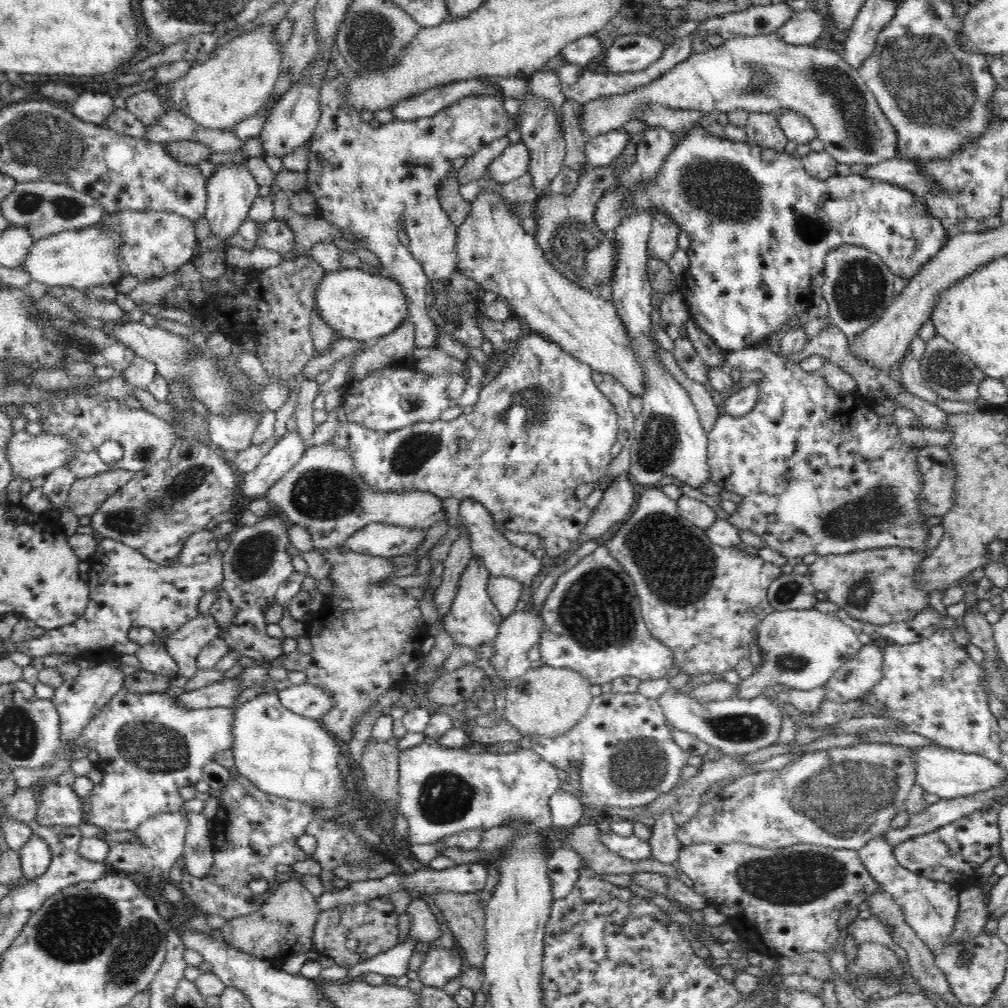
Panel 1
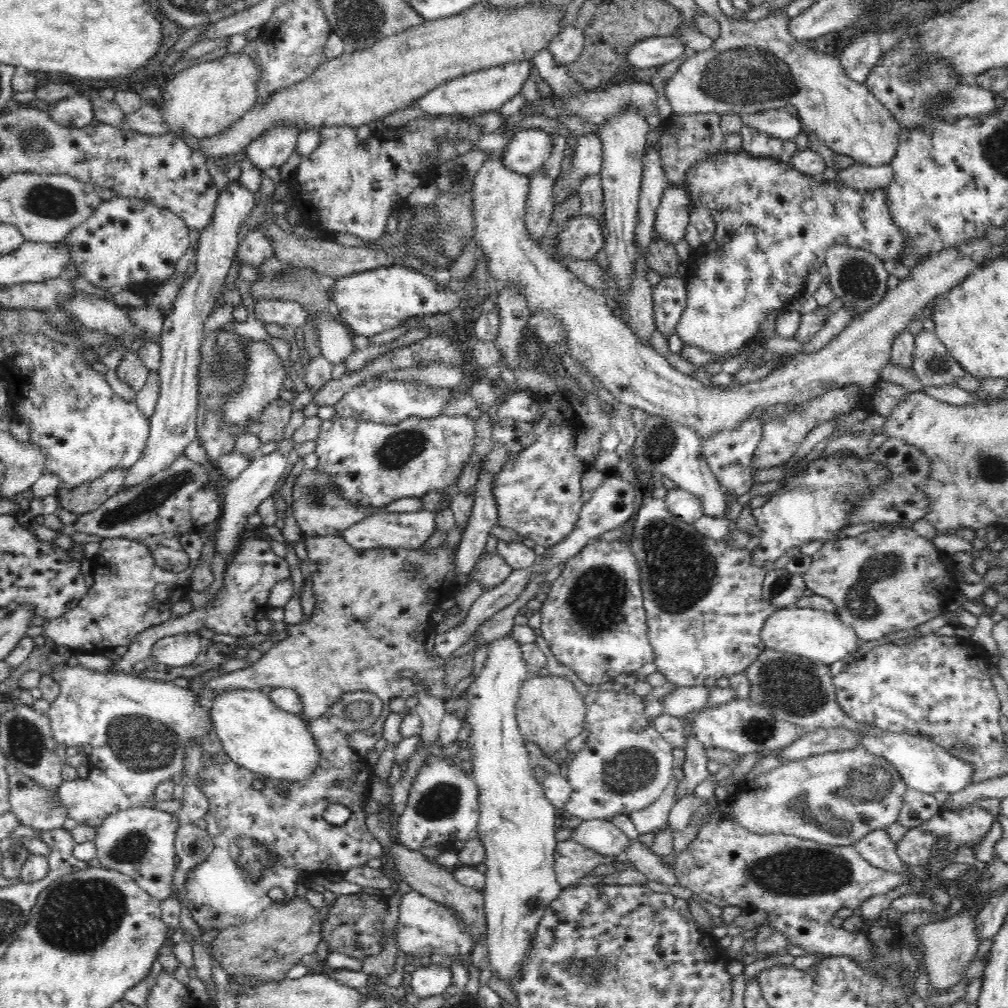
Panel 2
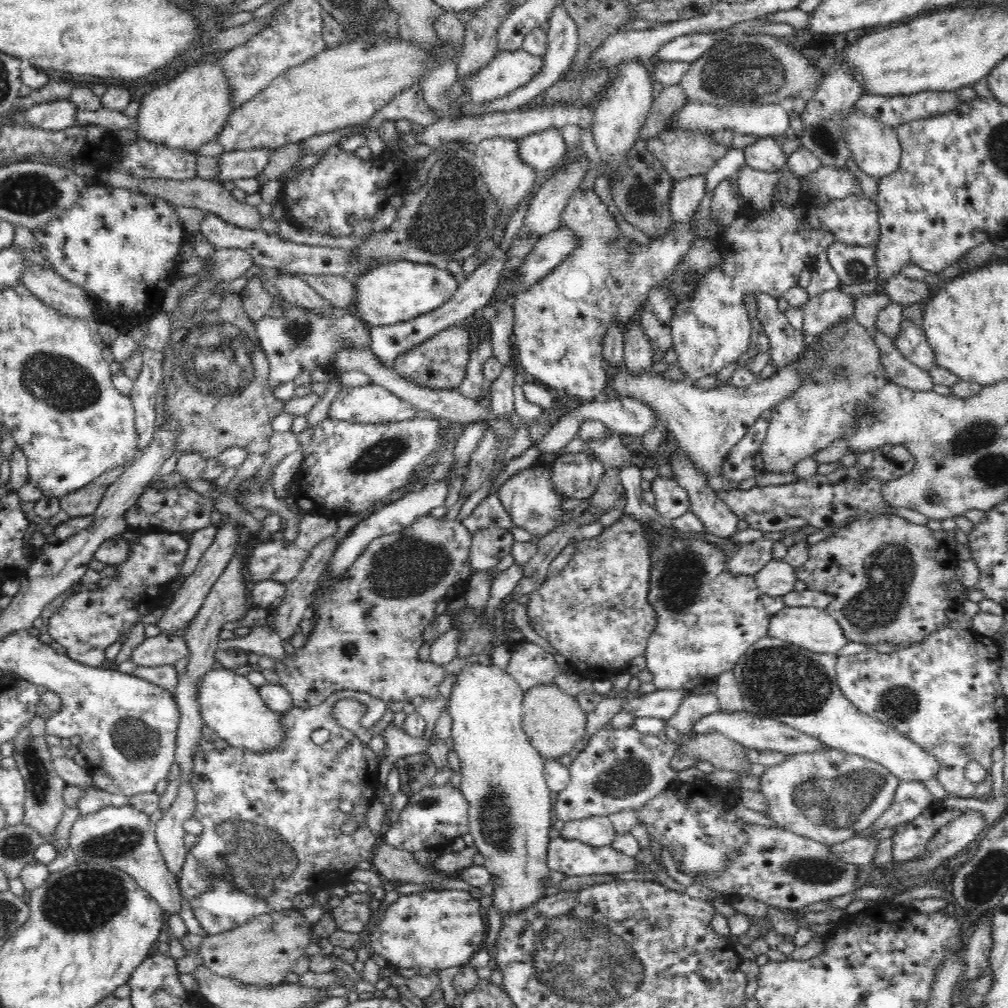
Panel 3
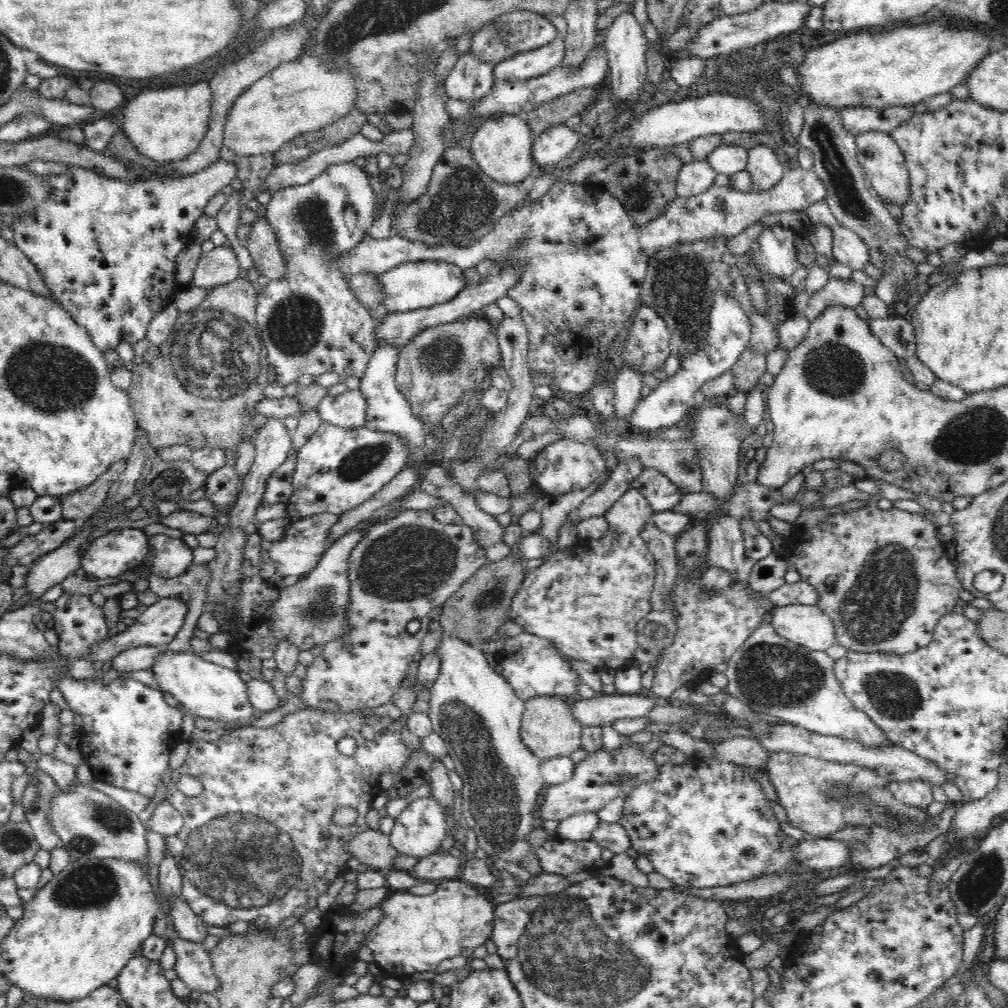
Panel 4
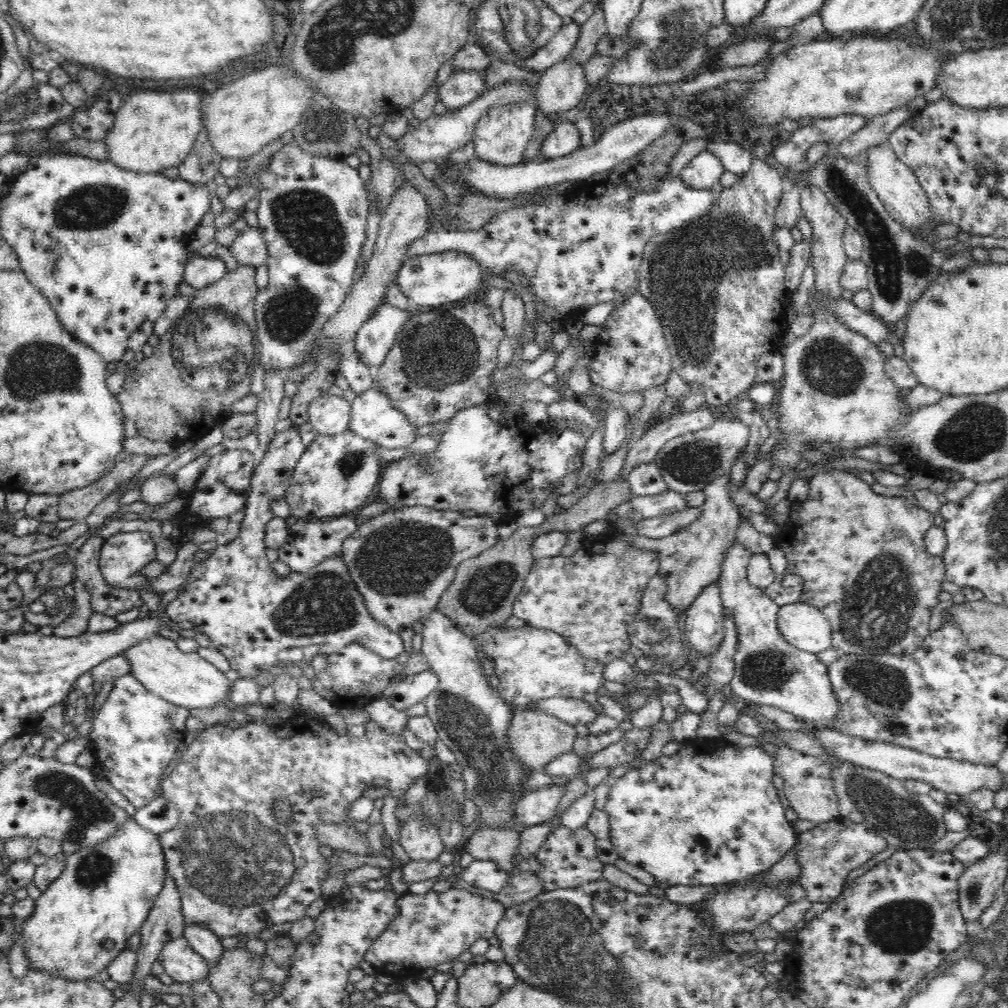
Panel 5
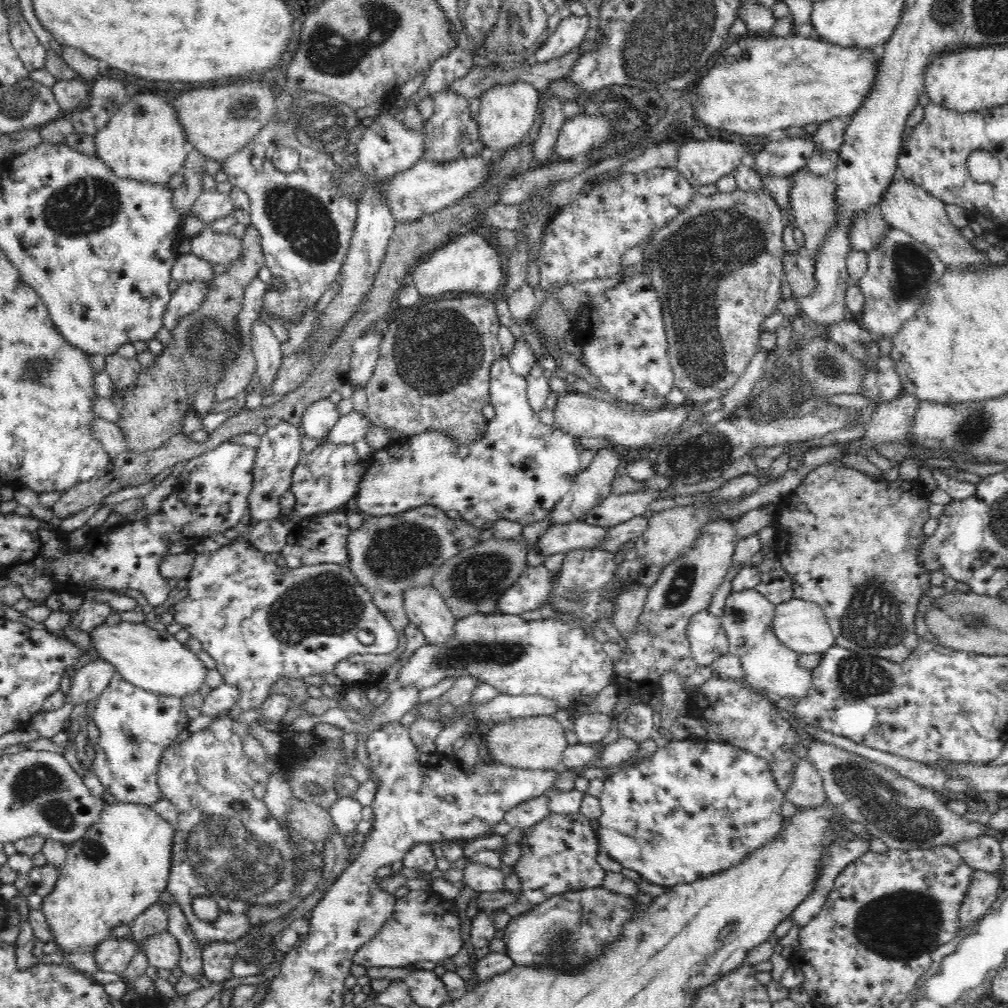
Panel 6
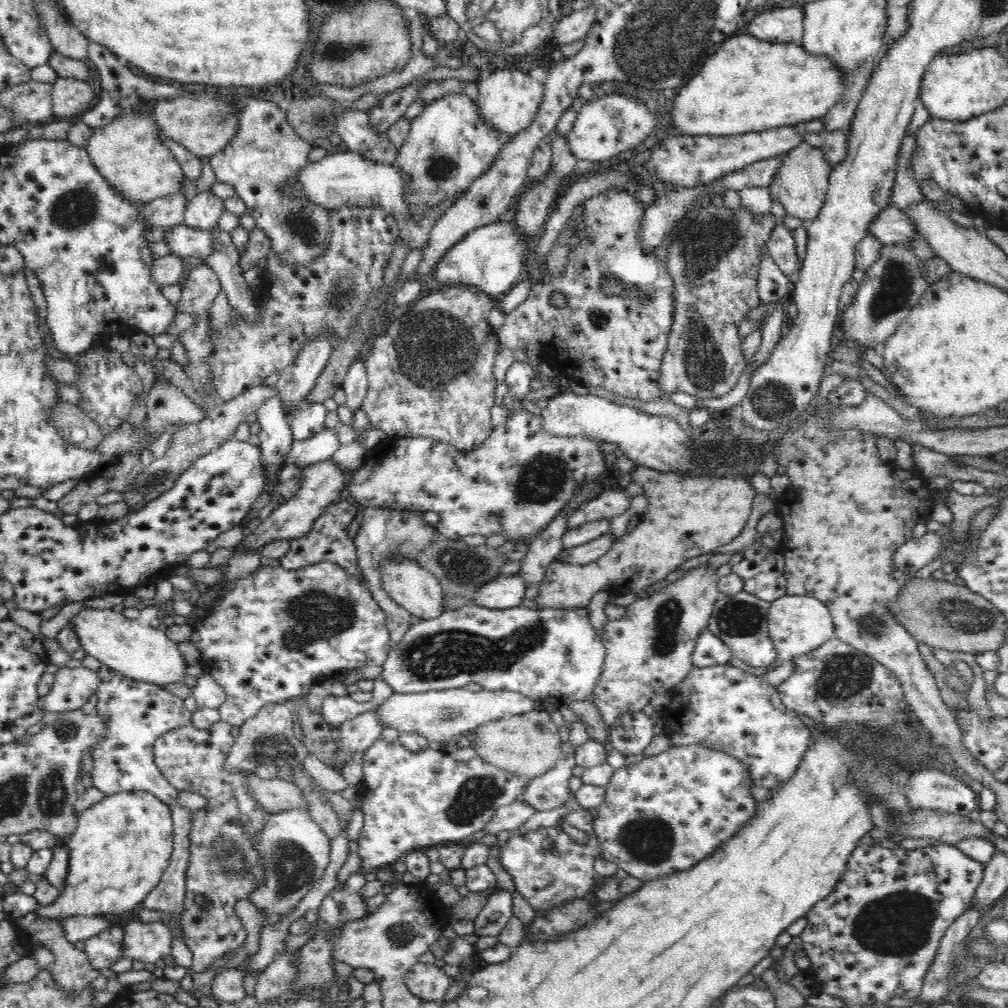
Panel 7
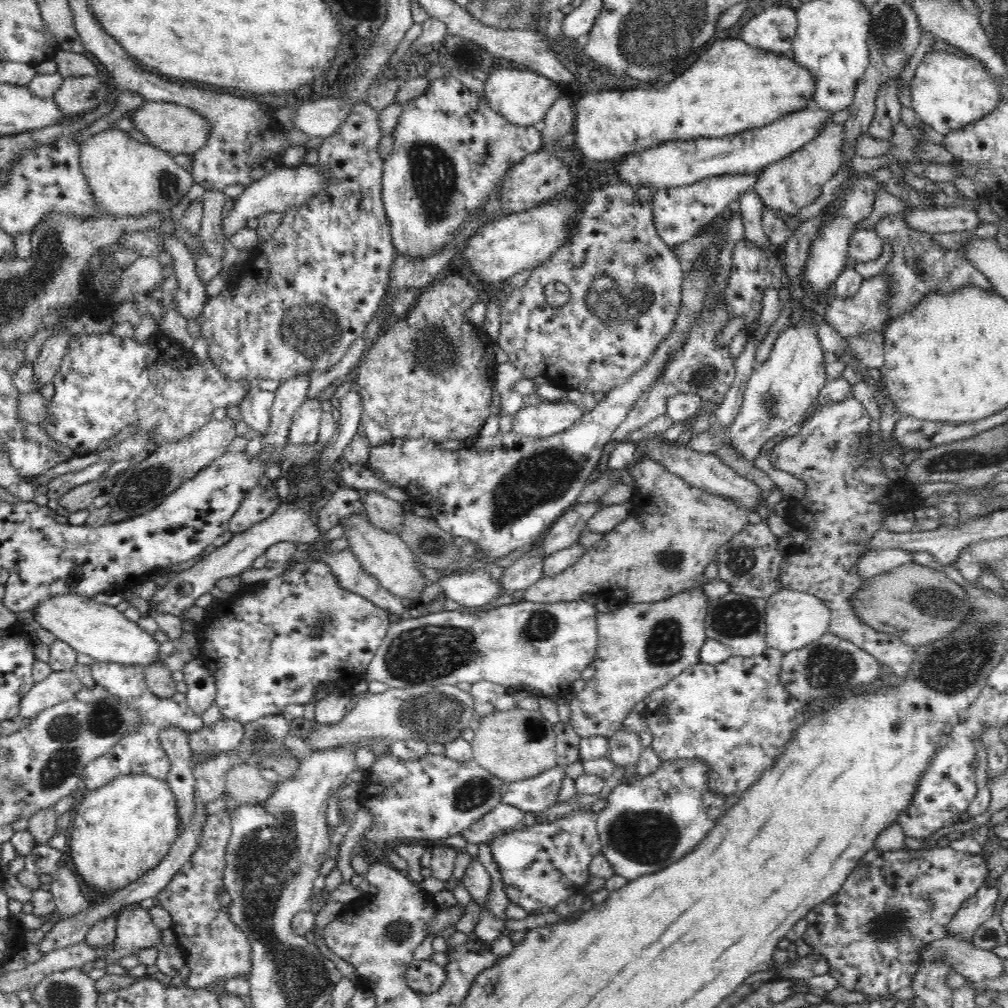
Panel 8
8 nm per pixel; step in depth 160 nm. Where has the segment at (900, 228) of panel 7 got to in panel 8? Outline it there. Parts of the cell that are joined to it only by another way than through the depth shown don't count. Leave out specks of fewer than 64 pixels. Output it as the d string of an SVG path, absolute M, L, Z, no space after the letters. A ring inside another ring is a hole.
M909 207L904 216L906 225L920 232L966 232L981 225L978 212L965 207L914 208Z

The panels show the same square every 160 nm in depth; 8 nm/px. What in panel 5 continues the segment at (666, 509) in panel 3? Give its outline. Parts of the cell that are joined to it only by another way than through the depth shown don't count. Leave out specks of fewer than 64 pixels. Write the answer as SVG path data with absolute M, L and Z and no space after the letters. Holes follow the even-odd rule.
M655 461L638 464L636 468L632 468L628 481L632 496L650 496L664 492L669 487Z

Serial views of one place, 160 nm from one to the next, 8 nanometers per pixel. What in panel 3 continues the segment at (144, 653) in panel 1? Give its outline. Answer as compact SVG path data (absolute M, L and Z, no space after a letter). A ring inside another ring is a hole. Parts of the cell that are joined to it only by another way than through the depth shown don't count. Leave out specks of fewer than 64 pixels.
M152 532L140 535L129 546L130 554L123 563L112 565L118 576L101 578L100 590L88 588L70 595L49 618L48 634L67 649L67 656L80 664L96 668L103 662L105 648L122 635L128 637L146 612L156 613L163 607L160 598L181 574L189 549L189 540L182 533Z

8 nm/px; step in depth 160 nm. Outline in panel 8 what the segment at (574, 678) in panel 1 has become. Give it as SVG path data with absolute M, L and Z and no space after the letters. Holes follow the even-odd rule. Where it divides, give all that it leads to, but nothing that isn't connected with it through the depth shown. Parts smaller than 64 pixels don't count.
M512 708L484 716L473 724L473 759L504 784L527 780L557 766L554 724L540 710Z

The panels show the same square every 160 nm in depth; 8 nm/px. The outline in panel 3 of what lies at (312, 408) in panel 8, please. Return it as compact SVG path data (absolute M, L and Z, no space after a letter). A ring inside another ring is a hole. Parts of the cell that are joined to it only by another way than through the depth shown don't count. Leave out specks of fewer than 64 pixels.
M380 384L342 386L329 407L329 416L362 424L412 420L416 409Z

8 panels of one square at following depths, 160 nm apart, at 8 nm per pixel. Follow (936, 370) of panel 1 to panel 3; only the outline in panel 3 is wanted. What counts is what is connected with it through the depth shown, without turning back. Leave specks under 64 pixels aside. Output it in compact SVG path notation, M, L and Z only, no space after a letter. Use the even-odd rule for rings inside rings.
M904 319L901 325L900 334L894 338L894 345L898 347L906 360L912 361L922 370L930 372L934 366L937 366L936 355L932 351L932 346L928 344L924 329L909 319Z

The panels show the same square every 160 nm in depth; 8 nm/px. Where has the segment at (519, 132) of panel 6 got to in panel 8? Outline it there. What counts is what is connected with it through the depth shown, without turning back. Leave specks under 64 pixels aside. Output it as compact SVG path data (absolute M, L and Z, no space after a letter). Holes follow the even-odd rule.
M509 66L491 72L485 80L485 91L488 106L500 113L508 122L520 126L535 126L545 120L548 109L558 100L560 93L554 87L554 81L534 71L510 69Z

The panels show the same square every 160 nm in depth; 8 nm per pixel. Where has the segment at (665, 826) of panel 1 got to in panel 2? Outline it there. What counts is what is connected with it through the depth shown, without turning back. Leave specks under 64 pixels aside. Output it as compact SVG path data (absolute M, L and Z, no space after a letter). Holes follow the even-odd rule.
M692 713L688 714L686 718L682 718L682 721L684 721L684 729L688 733L688 740L686 740L686 748L684 748L685 762L682 766L684 779L679 781L677 789L675 790L677 800L688 796L688 794L694 794L696 787L711 775L707 768L709 758L706 755L706 747L691 731L690 716L692 716Z

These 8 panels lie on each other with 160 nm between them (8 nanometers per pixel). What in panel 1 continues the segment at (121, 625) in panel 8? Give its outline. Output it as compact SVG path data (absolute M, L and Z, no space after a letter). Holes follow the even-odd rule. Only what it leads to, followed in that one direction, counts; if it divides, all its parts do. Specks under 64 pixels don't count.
M277 691L263 693L235 708L235 717L232 720L232 754L235 768L241 776L246 777L252 785L266 794L279 796L314 804L316 808L336 808L342 806L346 798L346 777L340 771L340 761L344 758L345 746L337 740L319 720L305 718L285 708L280 701Z

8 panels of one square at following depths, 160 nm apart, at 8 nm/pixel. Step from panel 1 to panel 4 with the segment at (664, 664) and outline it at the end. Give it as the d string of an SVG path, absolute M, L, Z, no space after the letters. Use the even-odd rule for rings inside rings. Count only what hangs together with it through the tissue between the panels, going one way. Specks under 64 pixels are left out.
M631 486L606 514L608 530L598 539L582 539L570 551L558 551L549 556L537 569L522 578L521 587L514 595L510 617L526 633L550 640L566 658L590 663L600 672L618 670L632 665L638 647L637 625L648 616L654 588L655 556L650 552L641 530L653 514L648 499Z

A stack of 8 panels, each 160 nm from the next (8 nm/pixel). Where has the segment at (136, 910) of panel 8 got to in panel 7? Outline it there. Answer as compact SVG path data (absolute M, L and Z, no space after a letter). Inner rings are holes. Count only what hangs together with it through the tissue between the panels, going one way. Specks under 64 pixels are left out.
M142 920L130 921L124 928L122 956L130 956L134 960L158 962L170 956L172 950L172 931L162 922L146 924Z

